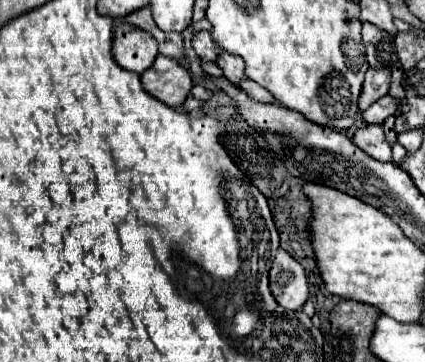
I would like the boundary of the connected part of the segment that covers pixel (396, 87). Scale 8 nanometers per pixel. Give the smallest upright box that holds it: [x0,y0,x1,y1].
[389,69,405,99]

